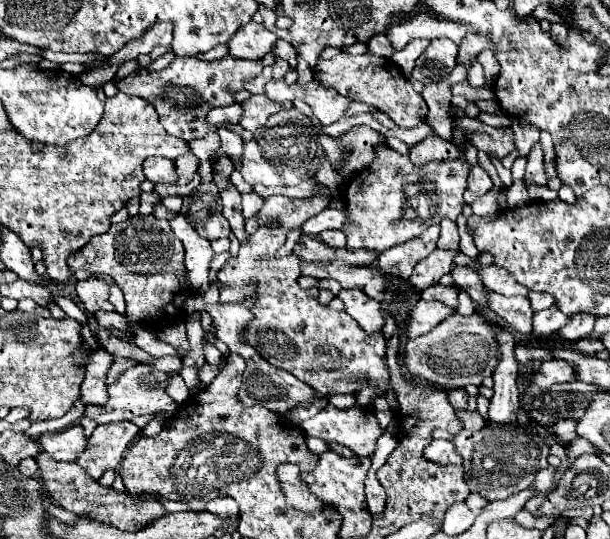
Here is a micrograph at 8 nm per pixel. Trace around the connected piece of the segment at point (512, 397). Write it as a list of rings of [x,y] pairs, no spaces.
[[[507,329],[499,333],[501,361],[493,373],[495,395],[489,405],[489,423],[491,425],[517,425],[519,411],[519,389],[517,389],[517,361],[513,357],[515,339]]]

